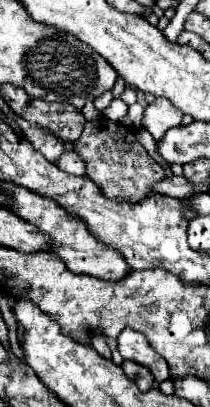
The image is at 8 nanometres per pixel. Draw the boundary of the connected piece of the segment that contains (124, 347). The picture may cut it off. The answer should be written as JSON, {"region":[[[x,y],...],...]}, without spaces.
{"region":[[[124,328],[120,332],[118,352],[122,354],[124,360],[134,360],[134,362],[146,366],[154,374],[156,382],[162,382],[162,380],[170,378],[166,360],[154,352],[154,348],[146,340],[146,336],[142,336],[140,332],[136,332],[132,328]]]}

